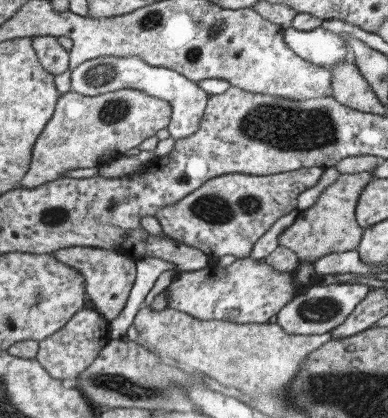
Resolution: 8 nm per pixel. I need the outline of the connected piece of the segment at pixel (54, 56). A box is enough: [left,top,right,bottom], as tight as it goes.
[31,35,69,75]

